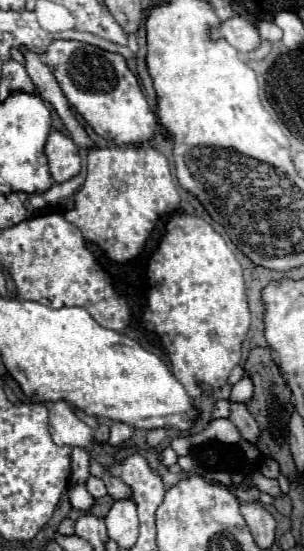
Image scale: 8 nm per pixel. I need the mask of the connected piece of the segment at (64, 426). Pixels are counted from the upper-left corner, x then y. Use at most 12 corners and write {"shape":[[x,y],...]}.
{"shape":[[65,401],[49,403],[57,445],[91,449],[93,431]]}

